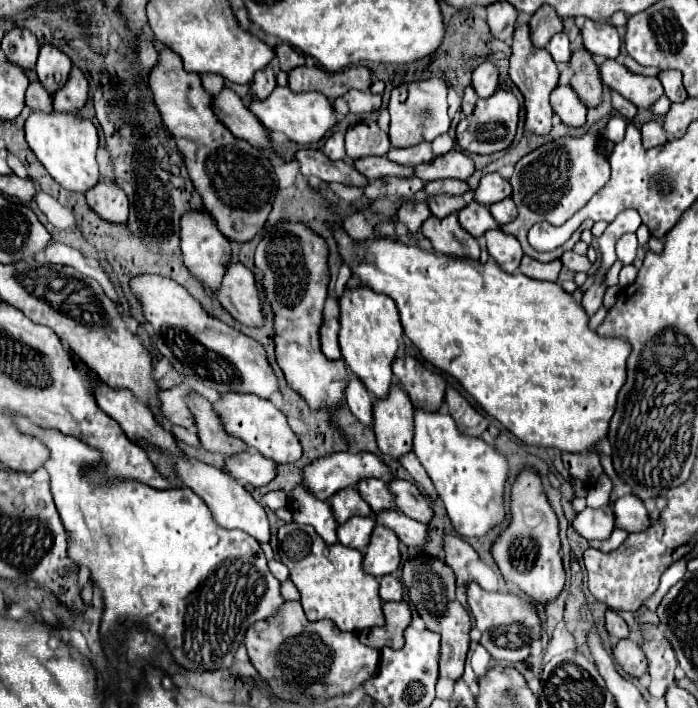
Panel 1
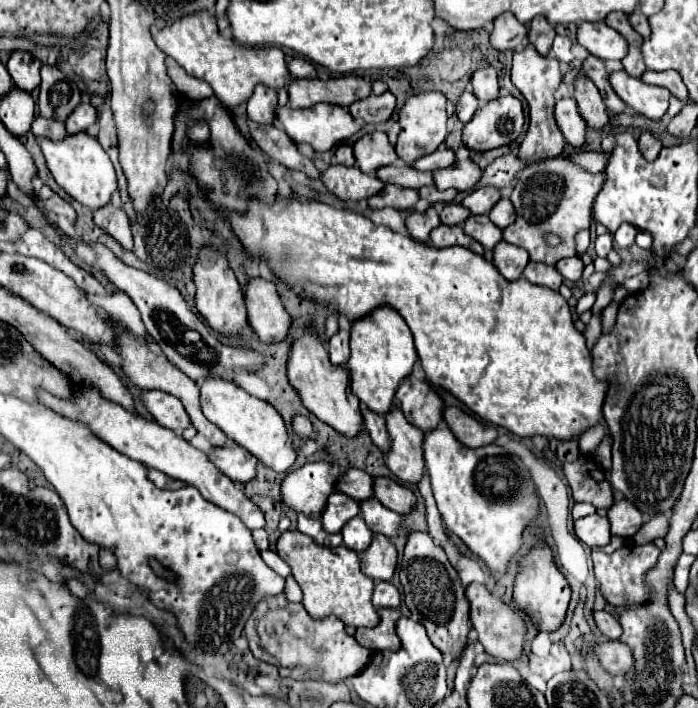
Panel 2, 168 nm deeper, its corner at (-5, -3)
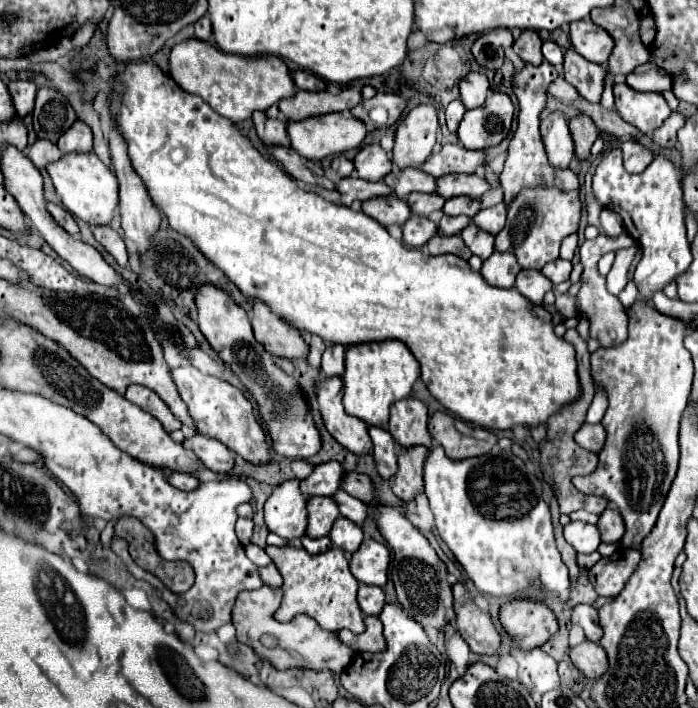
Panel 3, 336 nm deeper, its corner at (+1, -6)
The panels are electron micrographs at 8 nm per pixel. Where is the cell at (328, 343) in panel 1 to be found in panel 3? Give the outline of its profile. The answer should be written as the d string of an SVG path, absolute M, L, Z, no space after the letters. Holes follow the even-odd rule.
M329 345L323 353L323 361L321 361L321 371L327 377L333 375L343 375L343 359L345 359L345 347L343 345Z

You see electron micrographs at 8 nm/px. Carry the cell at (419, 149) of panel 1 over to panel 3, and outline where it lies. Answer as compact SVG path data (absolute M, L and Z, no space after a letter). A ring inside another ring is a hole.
M443 145L443 149L431 155L419 169L439 179L449 173L475 173L485 161L483 151L469 151L461 145Z

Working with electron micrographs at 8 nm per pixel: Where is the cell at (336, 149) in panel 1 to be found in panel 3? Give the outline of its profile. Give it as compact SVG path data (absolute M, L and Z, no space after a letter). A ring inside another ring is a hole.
M337 155L331 161L331 167L333 167L333 171L337 171L339 177L349 177L353 173L353 163L345 155Z

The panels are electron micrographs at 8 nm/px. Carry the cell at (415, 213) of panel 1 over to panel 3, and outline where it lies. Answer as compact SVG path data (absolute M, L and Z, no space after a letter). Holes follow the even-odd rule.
M413 215L403 225L403 241L409 247L421 247L421 245L425 245L435 233L437 233L437 225L431 219L427 219L427 217Z

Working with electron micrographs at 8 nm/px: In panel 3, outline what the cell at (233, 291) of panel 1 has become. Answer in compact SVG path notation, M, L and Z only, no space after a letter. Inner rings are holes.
M253 301L251 323L255 339L275 357L287 359L305 359L309 353L309 345L303 341L301 333L283 321L271 307L263 301Z

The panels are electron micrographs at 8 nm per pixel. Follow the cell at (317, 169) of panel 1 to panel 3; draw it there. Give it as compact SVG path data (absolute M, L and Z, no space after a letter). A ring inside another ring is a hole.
M343 177L341 181L337 181L335 189L341 193L341 205L351 207L351 203L355 199L365 201L377 195L389 195L391 189L383 183L383 181L365 181L359 177Z

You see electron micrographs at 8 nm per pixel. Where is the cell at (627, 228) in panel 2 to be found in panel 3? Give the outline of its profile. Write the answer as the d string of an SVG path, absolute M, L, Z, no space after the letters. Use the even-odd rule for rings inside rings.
M607 209L601 211L601 227L609 237L617 237L623 233L623 221L619 215L615 215L615 211L607 211Z

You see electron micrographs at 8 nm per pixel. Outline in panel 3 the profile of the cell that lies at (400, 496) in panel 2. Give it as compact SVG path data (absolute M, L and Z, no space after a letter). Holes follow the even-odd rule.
M347 473L343 479L343 491L347 491L349 495L361 499L363 503L373 503L375 501L375 487L369 475L361 475L361 473Z

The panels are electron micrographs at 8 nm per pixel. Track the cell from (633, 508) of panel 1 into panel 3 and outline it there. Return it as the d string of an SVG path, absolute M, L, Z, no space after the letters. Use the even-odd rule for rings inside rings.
M607 507L601 513L597 527L601 531L601 541L605 541L605 543L619 543L621 537L625 535L625 523L623 523L619 509Z

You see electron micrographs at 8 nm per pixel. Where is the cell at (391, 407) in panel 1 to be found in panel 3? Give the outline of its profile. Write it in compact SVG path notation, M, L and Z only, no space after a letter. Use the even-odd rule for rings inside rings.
M415 445L415 447L399 447L397 461L399 469L391 479L393 493L403 499L411 501L415 493L423 489L423 463L427 457L427 447Z

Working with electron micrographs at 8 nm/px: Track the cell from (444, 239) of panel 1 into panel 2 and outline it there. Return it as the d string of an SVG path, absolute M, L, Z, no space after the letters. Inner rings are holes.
M445 224L437 226L437 228L431 232L431 242L433 242L435 248L463 246L463 248L473 248L477 254L483 254L481 244L475 242L475 246L473 246L473 238L467 236L461 226L453 226L453 228L449 228L449 226L445 226Z

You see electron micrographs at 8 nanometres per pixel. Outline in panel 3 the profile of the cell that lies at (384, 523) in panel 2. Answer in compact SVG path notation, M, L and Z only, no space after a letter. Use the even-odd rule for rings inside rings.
M337 491L333 499L337 501L339 511L341 511L343 517L351 519L357 525L363 525L365 523L365 519L367 519L367 505L363 501L359 501L357 497L351 497L345 491Z

